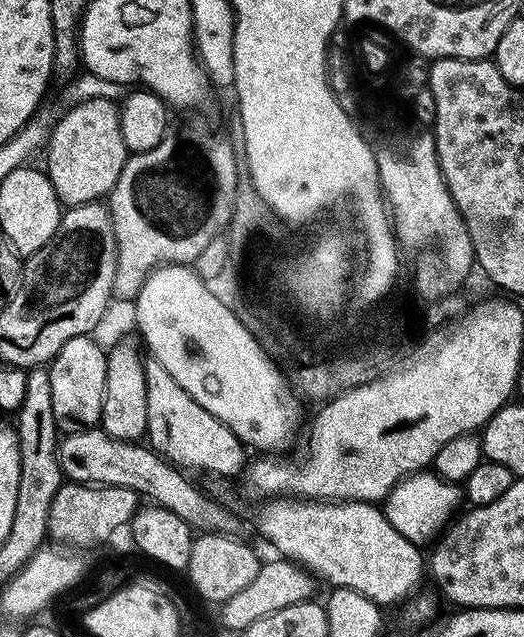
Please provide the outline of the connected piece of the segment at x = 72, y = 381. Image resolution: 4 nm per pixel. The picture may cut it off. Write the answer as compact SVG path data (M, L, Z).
M93 336L68 339L54 356L48 370L51 377L52 408L55 423L63 434L95 428L104 407L107 350L94 342Z

